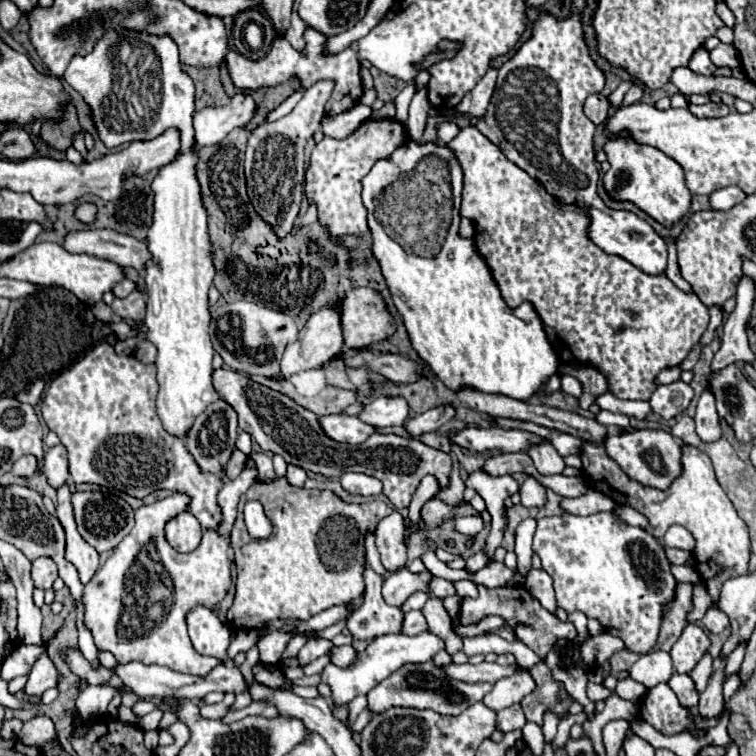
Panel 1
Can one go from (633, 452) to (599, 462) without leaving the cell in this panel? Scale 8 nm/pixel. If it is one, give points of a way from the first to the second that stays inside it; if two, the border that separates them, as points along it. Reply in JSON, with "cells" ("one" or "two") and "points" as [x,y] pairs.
{"cells":"two","points":[[602,444],[605,447],[606,453],[621,466],[629,475],[629,478],[638,480],[645,486],[653,487]]}

